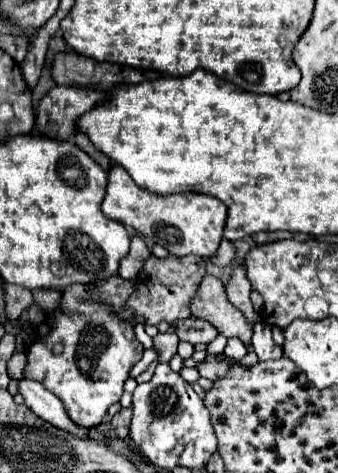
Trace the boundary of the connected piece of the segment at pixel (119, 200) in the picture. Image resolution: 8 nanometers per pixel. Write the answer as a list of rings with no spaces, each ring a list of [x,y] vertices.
[[[111,165],[107,175],[105,199],[101,205],[109,219],[115,219],[127,227],[133,227],[143,237],[169,249],[173,255],[183,257],[195,253],[199,257],[215,255],[225,227],[225,205],[213,195],[181,193],[181,195],[157,195],[137,187],[123,167]]]

